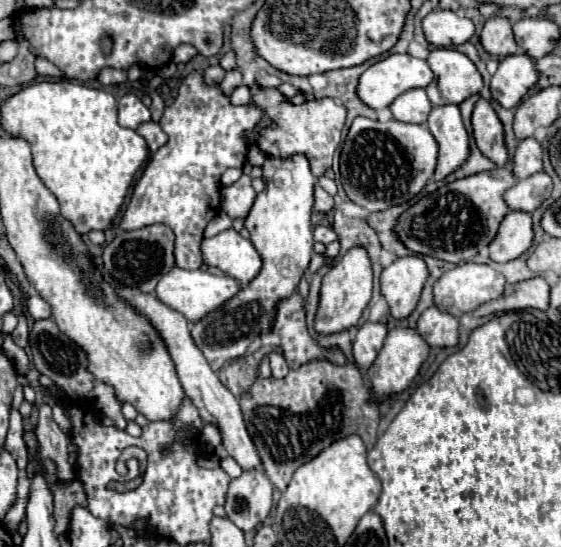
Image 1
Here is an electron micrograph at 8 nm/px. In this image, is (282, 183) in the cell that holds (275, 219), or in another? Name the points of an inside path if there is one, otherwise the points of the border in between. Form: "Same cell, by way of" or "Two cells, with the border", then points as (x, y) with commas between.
Same cell, by way of (290, 204)

